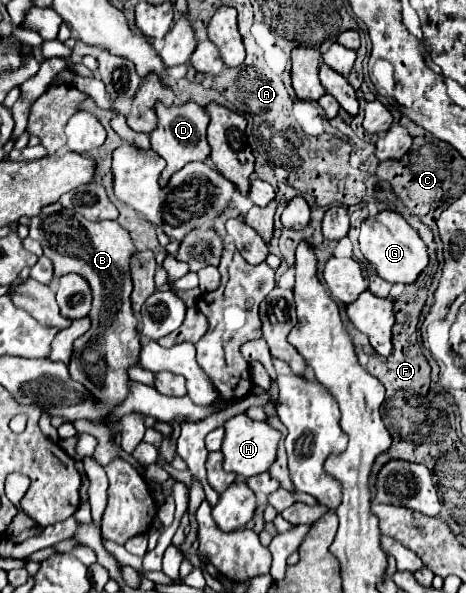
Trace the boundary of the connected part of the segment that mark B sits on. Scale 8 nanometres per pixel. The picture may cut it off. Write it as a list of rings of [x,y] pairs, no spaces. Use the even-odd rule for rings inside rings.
[[[55,202],[41,208],[41,212],[31,218],[29,236],[41,244],[45,256],[53,262],[55,276],[77,272],[89,282],[93,290],[93,308],[89,312],[93,326],[73,344],[69,376],[75,382],[81,382],[93,394],[93,400],[105,406],[117,406],[117,402],[129,394],[127,372],[137,366],[137,354],[141,354],[137,318],[131,310],[133,284],[129,276],[129,258],[135,252],[135,246],[129,232],[113,220],[89,222],[81,214]],[[83,230],[95,232],[83,236]]]

